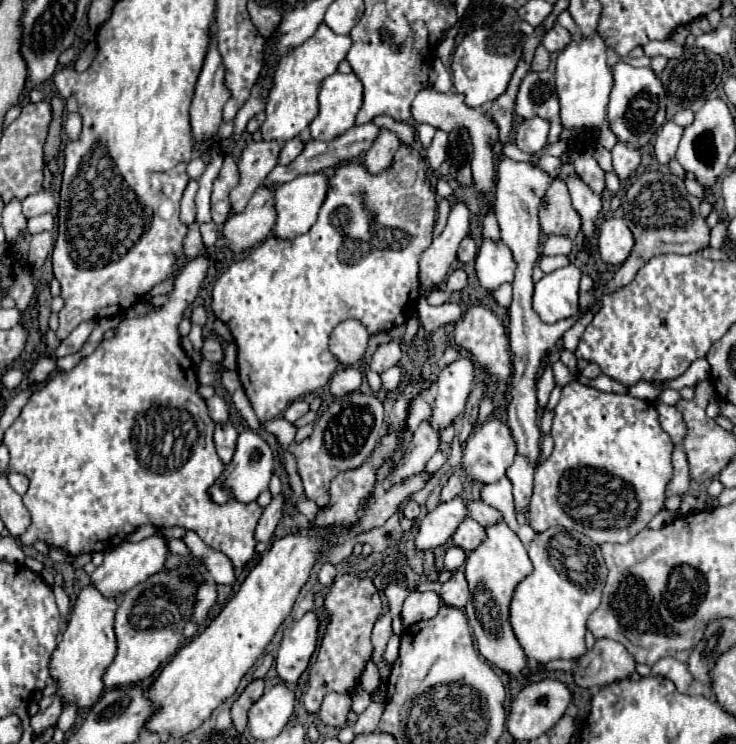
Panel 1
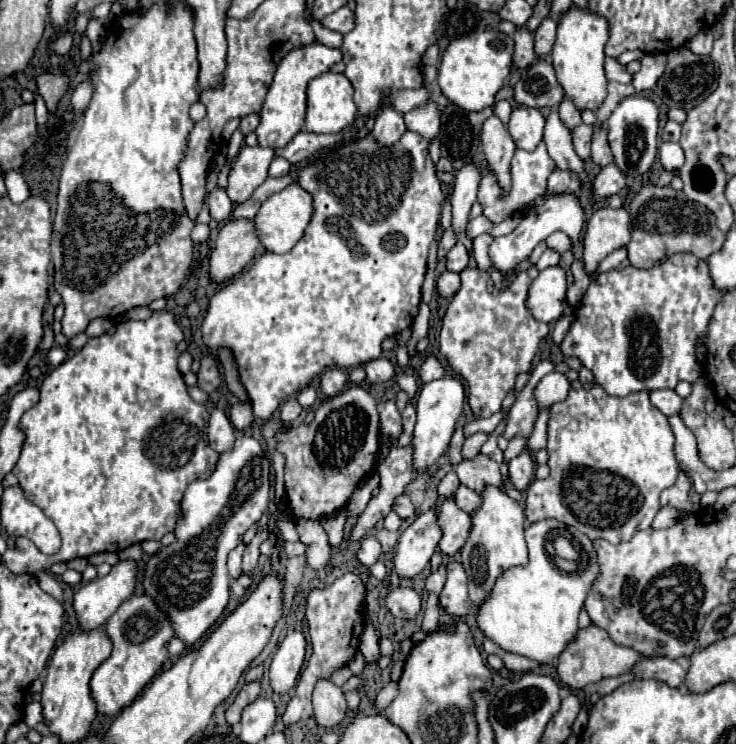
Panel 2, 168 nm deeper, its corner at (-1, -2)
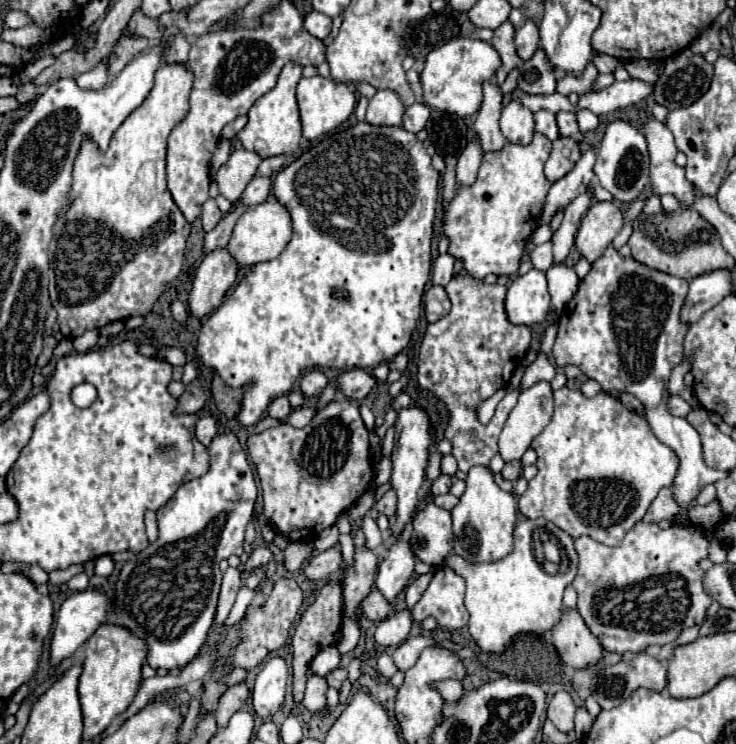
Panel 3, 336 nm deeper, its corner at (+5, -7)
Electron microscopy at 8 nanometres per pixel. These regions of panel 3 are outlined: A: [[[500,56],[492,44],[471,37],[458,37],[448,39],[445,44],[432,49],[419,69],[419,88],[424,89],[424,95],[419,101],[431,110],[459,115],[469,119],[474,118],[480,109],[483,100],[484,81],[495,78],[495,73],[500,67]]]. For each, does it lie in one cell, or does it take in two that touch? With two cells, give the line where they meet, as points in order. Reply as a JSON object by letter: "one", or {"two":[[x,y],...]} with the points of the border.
{"A":"one"}

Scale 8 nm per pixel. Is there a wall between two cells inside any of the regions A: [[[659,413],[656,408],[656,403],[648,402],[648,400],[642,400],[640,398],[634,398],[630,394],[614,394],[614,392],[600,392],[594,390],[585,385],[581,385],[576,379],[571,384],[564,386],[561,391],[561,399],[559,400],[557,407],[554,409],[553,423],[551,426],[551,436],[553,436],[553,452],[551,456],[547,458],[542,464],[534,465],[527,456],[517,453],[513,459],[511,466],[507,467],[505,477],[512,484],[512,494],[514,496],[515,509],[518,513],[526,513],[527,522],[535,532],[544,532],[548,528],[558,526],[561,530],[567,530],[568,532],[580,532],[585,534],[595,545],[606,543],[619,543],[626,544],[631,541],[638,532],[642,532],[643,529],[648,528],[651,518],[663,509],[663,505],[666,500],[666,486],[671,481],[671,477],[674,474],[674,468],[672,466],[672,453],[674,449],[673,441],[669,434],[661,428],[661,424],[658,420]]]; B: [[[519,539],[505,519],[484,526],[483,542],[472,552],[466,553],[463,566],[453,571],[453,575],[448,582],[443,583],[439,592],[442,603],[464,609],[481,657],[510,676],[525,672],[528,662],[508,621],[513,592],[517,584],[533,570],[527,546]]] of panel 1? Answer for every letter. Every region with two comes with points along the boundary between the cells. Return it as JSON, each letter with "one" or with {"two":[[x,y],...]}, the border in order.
{"A":{"two":[[536,465],[534,467],[533,486],[526,512]]},"B":{"two":[[463,566],[463,573],[469,593],[464,609]]}}

